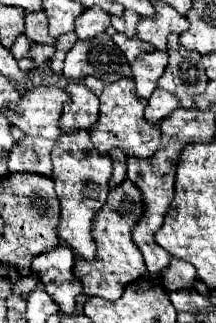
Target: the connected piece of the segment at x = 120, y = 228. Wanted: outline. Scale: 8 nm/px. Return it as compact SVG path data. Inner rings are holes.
M123 180L117 188L113 188L107 196L105 206L97 214L97 222L93 222L93 238L97 244L97 258L93 264L87 264L85 260L77 258L73 266L75 278L83 284L83 294L87 296L101 296L105 300L117 300L121 298L127 284L137 282L137 278L145 278L147 266L143 262L143 256L139 248L135 246L131 232L137 226L141 214L145 212L145 202L141 190L131 180Z

